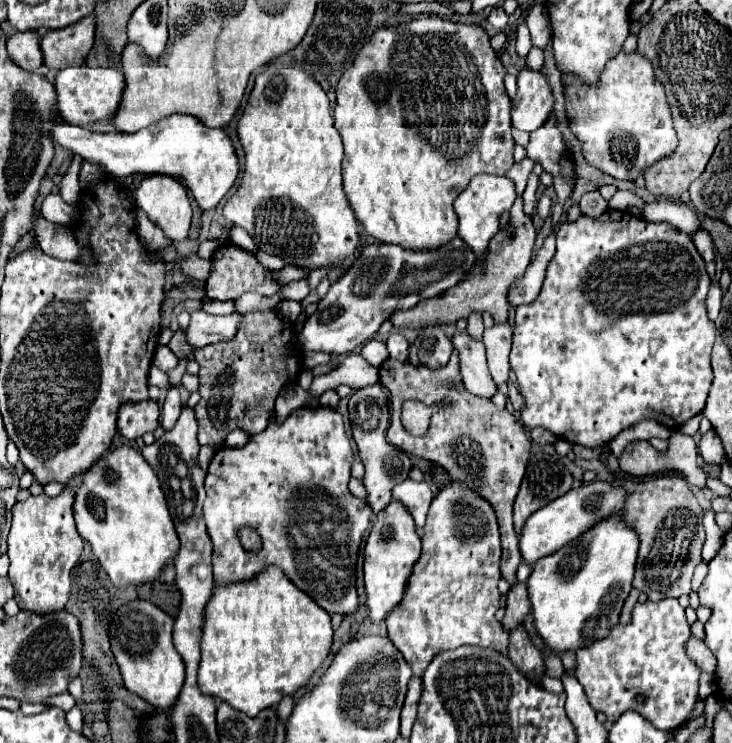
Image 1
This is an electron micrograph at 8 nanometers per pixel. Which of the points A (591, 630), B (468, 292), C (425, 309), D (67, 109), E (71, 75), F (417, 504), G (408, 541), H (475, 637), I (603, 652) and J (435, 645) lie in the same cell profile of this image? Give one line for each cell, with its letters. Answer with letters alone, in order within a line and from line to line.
A
B C
D E
F
G
H J
I

